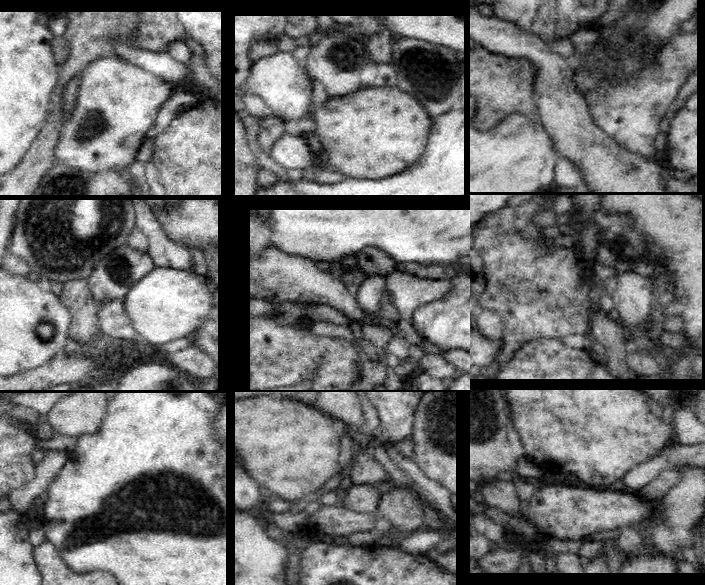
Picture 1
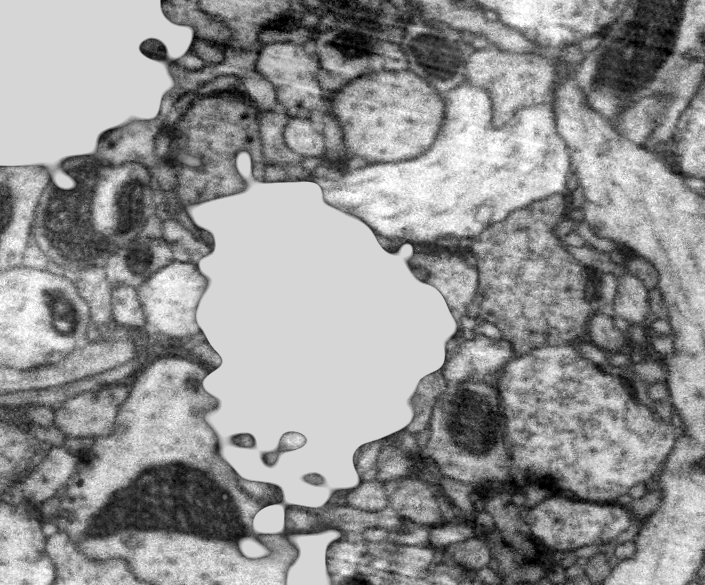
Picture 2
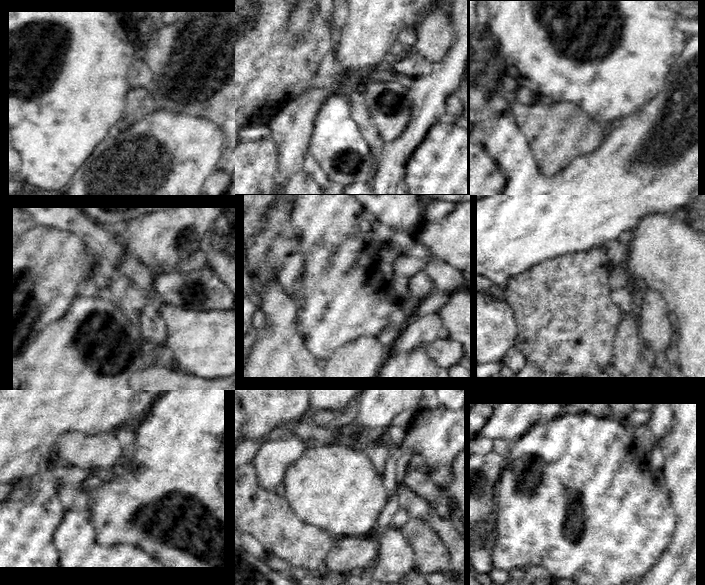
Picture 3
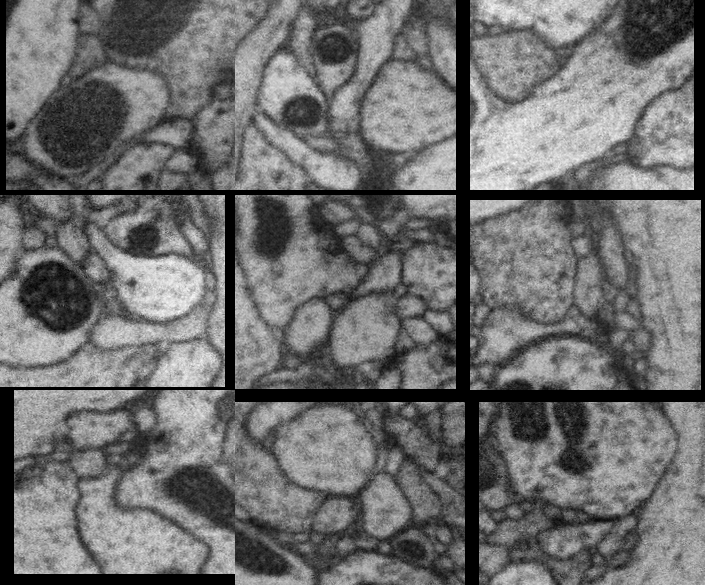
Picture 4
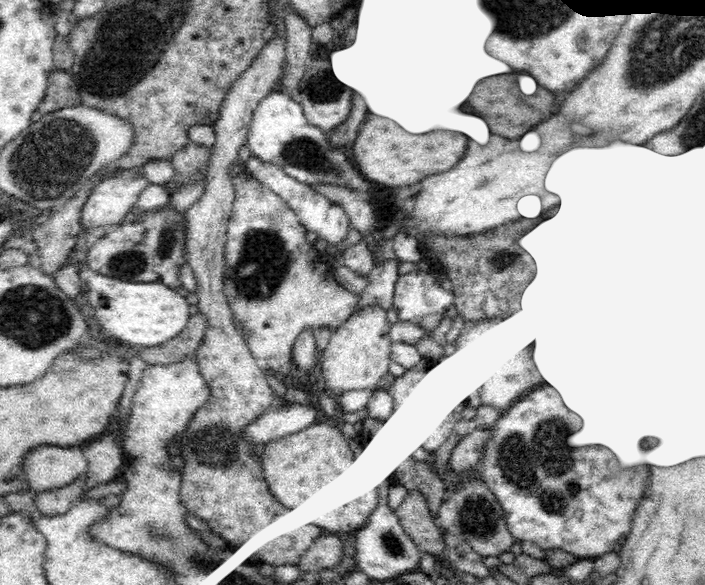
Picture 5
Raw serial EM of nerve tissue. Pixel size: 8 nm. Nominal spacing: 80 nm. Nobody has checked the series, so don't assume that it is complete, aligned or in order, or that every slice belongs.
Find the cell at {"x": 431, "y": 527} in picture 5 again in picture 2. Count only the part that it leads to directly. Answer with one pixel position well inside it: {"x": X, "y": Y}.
{"x": 413, "y": 500}

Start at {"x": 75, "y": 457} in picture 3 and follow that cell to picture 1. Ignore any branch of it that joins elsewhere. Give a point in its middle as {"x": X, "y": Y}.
{"x": 81, "y": 413}

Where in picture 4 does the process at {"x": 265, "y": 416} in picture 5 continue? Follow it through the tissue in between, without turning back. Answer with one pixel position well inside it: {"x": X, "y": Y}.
{"x": 262, "y": 420}

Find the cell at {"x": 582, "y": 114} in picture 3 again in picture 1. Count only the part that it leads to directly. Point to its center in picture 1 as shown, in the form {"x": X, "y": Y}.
{"x": 503, "y": 86}

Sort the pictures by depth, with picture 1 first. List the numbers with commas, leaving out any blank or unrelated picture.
1, 2, 3, 4, 5

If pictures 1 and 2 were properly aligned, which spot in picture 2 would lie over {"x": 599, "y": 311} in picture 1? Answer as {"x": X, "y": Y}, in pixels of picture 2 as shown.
{"x": 602, "y": 323}

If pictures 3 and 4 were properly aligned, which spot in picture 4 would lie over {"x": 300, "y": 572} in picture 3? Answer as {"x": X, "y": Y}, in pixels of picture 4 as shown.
{"x": 291, "y": 536}

